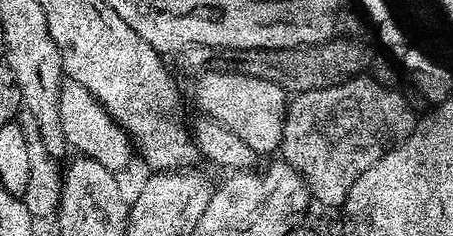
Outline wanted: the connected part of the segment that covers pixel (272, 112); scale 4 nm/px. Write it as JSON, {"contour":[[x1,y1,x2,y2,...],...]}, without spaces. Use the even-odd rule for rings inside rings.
{"contour":[[211,69,198,82,198,106,207,118,220,120,248,148,252,148,259,156,275,153,281,144,281,132,284,130,288,95,280,84,272,84,268,80,253,78,247,74,235,74,233,69]]}

